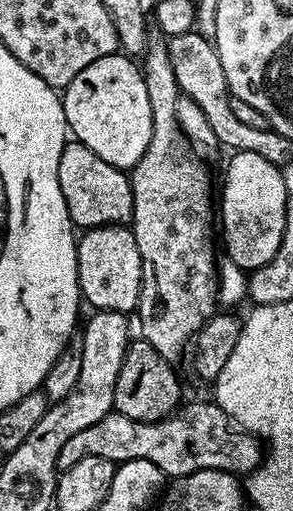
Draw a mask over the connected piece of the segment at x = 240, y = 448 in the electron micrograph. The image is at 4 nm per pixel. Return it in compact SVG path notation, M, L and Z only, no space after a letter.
M213 400L207 402L187 401L182 409L170 415L169 418L161 418L158 422L137 422L128 416L117 412L111 412L104 416L104 420L96 420L96 424L88 424L88 428L76 432L65 442L64 448L60 448L58 457L59 471L72 468L72 464L84 460L84 456L104 456L104 460L112 460L116 464L127 462L128 460L148 460L164 472L167 479L173 480L183 478L192 472L201 470L227 470L235 476L249 476L263 460L264 446L254 435L249 434L234 425L230 417L226 415L218 403Z

